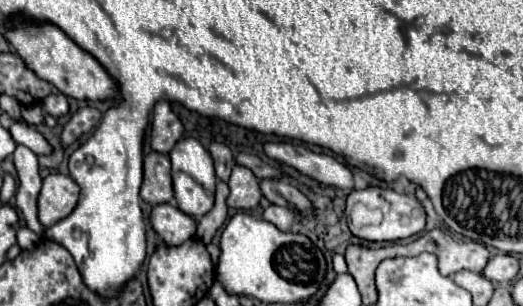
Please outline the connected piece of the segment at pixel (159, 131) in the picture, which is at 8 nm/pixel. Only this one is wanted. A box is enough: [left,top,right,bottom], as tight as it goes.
[151,101,183,153]

